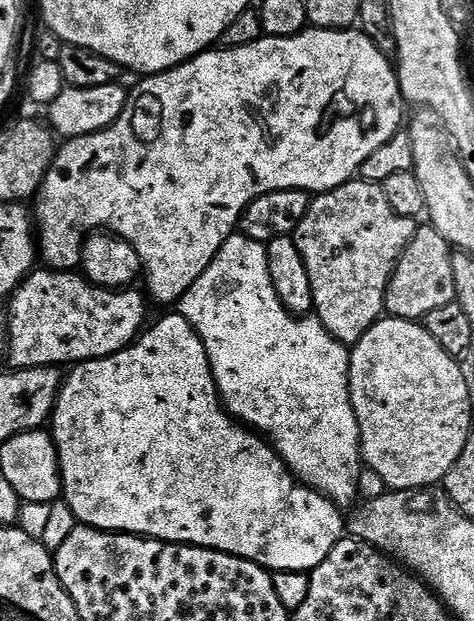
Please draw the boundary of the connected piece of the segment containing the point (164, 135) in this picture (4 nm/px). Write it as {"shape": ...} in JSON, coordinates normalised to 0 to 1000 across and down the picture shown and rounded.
{"shape":[[[654,43],[616,60],[565,56],[513,76],[428,82],[424,89],[411,89],[395,101],[384,101],[361,114],[338,114],[331,121],[306,122],[297,130],[302,134],[287,135],[283,147],[278,140],[262,182],[253,182],[236,203],[211,214],[137,225],[120,238],[89,303],[76,316],[76,398],[84,406],[86,422],[91,417],[99,432],[156,436],[173,420],[173,372],[198,375],[213,369],[234,378],[249,378],[270,388],[270,395],[278,395],[287,407],[295,407],[304,456],[308,449],[306,467],[314,480],[333,488],[373,490],[388,472],[405,465],[405,459],[422,446],[422,440],[439,433],[473,388],[496,377],[498,367],[508,361],[515,337],[534,320],[599,304],[677,311],[736,295],[762,277],[768,259],[776,259],[776,253],[785,253],[785,246],[793,246],[793,240],[802,240],[802,233],[810,233],[810,227],[819,227],[850,203],[852,161],[833,103],[816,89],[802,85],[802,79],[755,47],[694,50],[681,43]]]}

